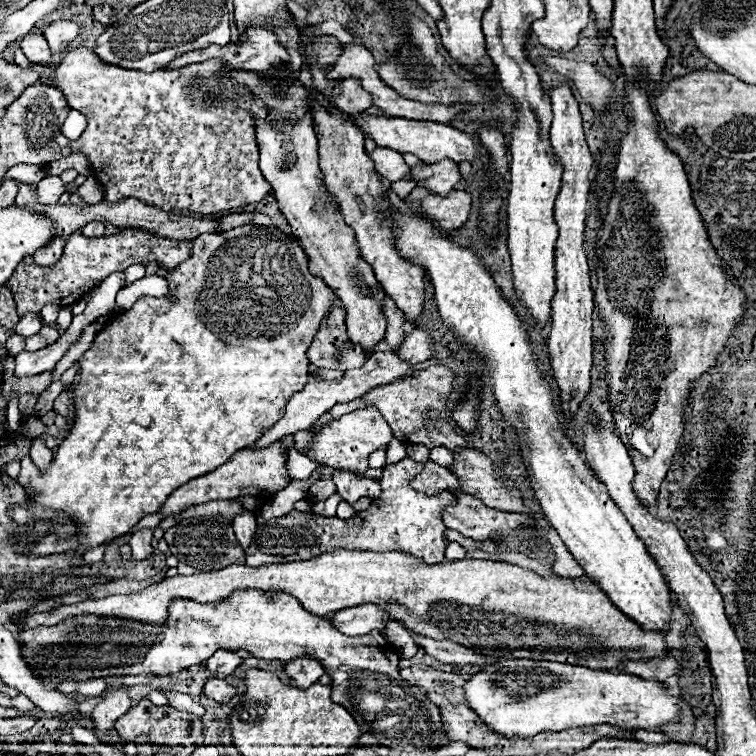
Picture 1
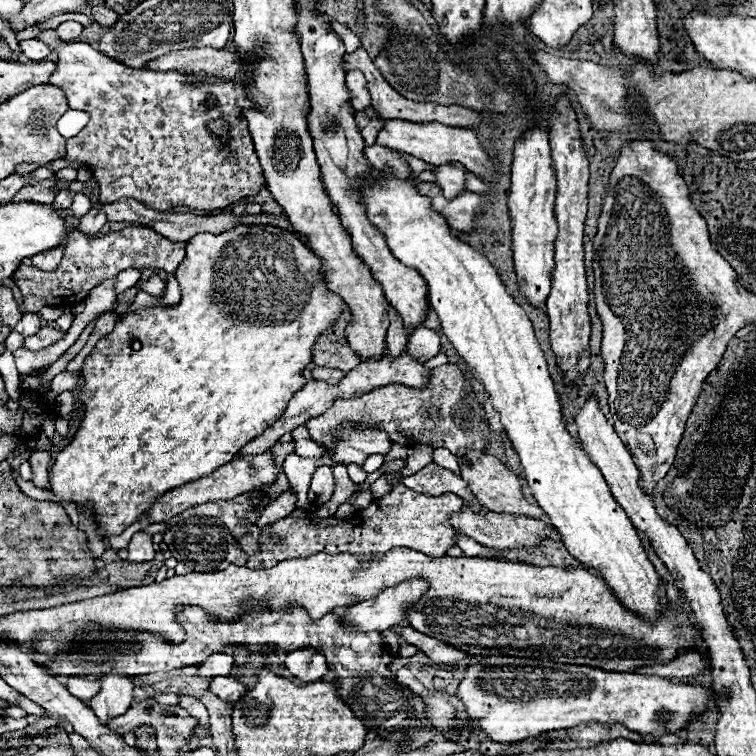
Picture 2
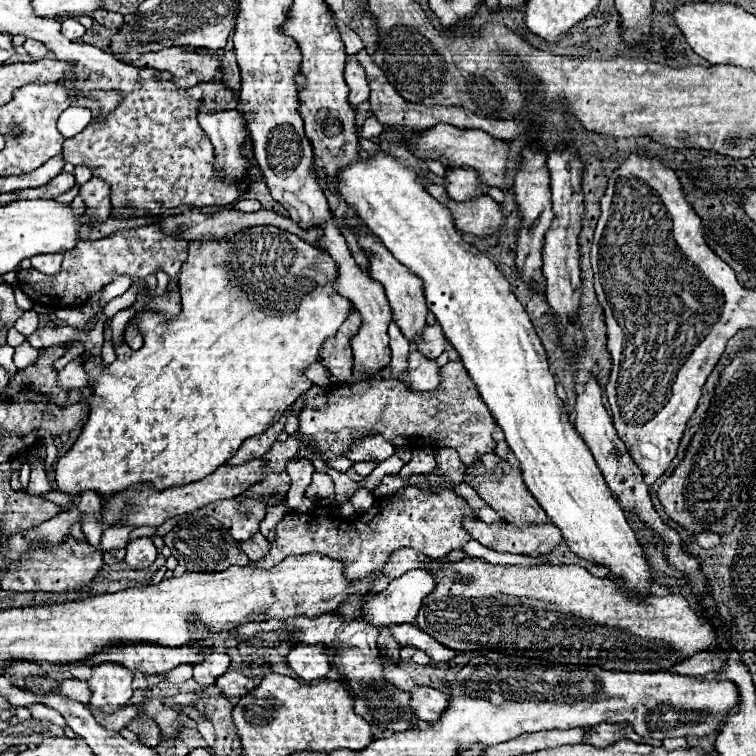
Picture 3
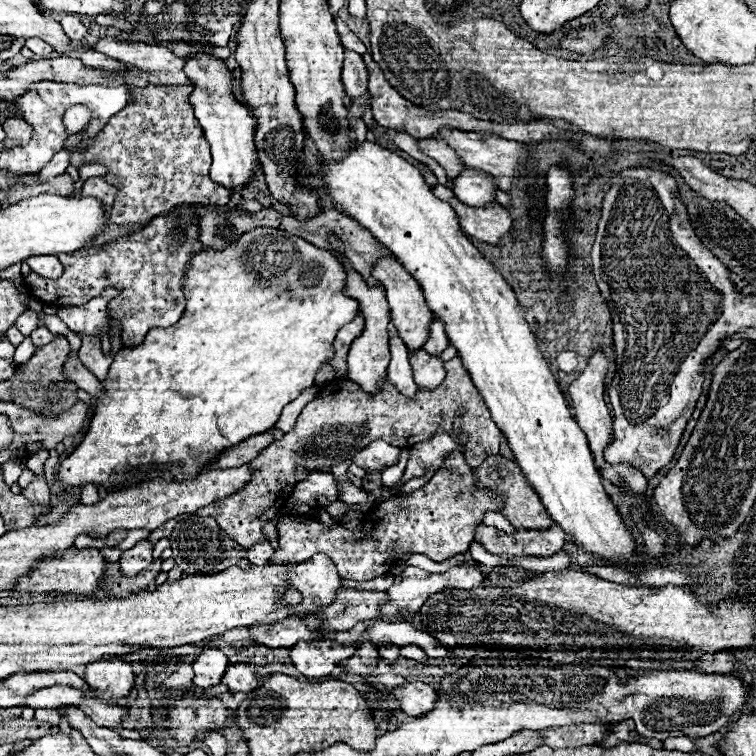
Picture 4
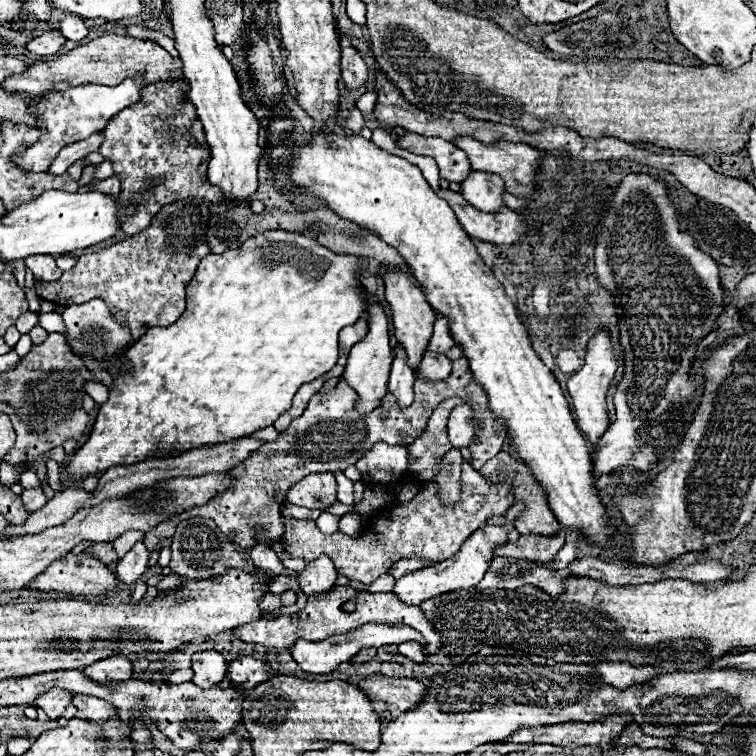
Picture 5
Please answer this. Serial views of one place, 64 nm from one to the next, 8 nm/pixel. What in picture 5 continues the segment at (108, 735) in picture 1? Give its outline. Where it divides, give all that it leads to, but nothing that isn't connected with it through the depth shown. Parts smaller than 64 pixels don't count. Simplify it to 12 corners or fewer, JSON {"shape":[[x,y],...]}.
{"shape":[[112,656],[86,666],[84,674],[102,684],[132,678],[132,662]]}

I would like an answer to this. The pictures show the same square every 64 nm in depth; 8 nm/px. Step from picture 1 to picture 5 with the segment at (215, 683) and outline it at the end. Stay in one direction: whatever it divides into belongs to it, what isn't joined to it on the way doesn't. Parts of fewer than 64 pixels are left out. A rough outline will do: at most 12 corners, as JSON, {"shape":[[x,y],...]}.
{"shape":[[242,656],[228,664],[230,684],[250,690],[264,682],[262,660]]}

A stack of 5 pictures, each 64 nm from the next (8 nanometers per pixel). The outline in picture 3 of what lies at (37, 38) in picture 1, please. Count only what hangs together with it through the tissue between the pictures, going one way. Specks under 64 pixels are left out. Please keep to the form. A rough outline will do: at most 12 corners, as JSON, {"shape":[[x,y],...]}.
{"shape":[[26,40],[22,48],[34,58],[42,60],[48,48],[42,42]]}

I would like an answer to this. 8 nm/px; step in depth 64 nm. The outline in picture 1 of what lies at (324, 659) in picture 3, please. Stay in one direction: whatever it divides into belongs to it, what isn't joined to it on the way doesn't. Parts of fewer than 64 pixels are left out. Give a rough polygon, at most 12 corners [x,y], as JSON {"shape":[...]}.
{"shape":[[296,658],[284,666],[296,688],[318,682],[324,668],[318,660]]}

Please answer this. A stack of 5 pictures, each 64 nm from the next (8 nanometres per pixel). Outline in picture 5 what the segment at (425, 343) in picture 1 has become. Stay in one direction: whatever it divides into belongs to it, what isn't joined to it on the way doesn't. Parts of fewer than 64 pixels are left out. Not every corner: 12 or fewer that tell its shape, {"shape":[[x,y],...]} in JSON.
{"shape":[[448,320],[434,322],[428,350],[446,354],[452,346]]}

